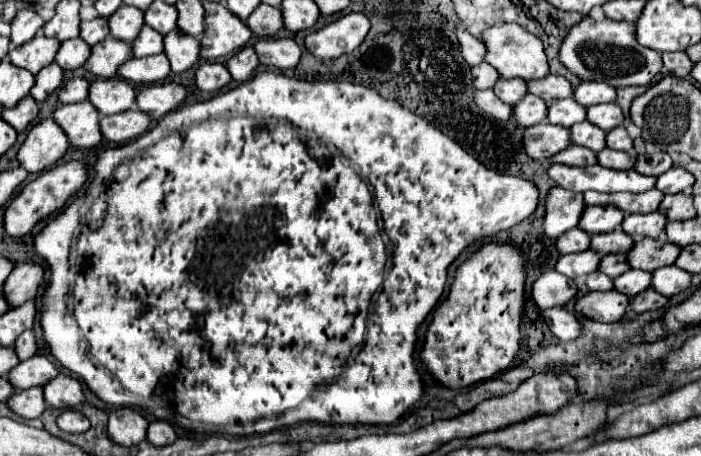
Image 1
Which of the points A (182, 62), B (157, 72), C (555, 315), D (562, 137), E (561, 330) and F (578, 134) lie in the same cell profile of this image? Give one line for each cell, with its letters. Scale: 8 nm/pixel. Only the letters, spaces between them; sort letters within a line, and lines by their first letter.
A
B
C E
D
F

